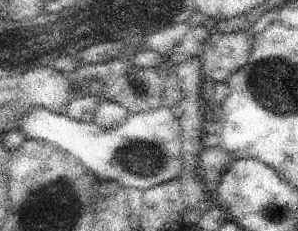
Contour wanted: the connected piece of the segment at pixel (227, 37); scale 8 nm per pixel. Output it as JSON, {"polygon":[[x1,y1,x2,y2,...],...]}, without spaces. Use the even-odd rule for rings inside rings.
{"polygon":[[251,31,211,34,200,56,206,80,226,82,247,62,254,40,255,35]]}

